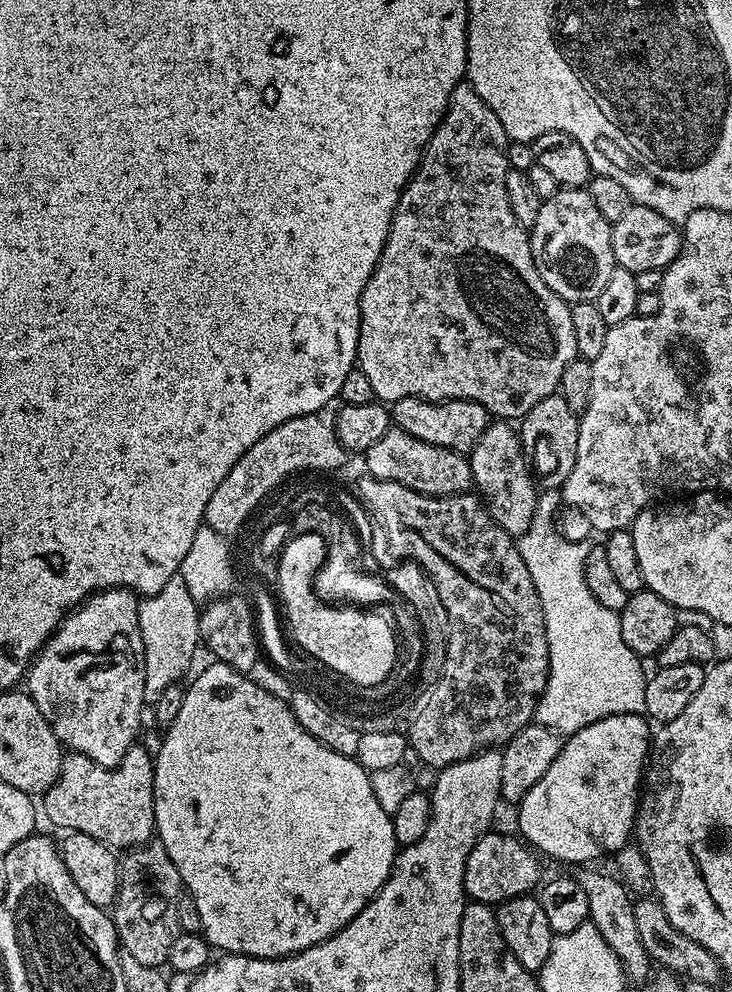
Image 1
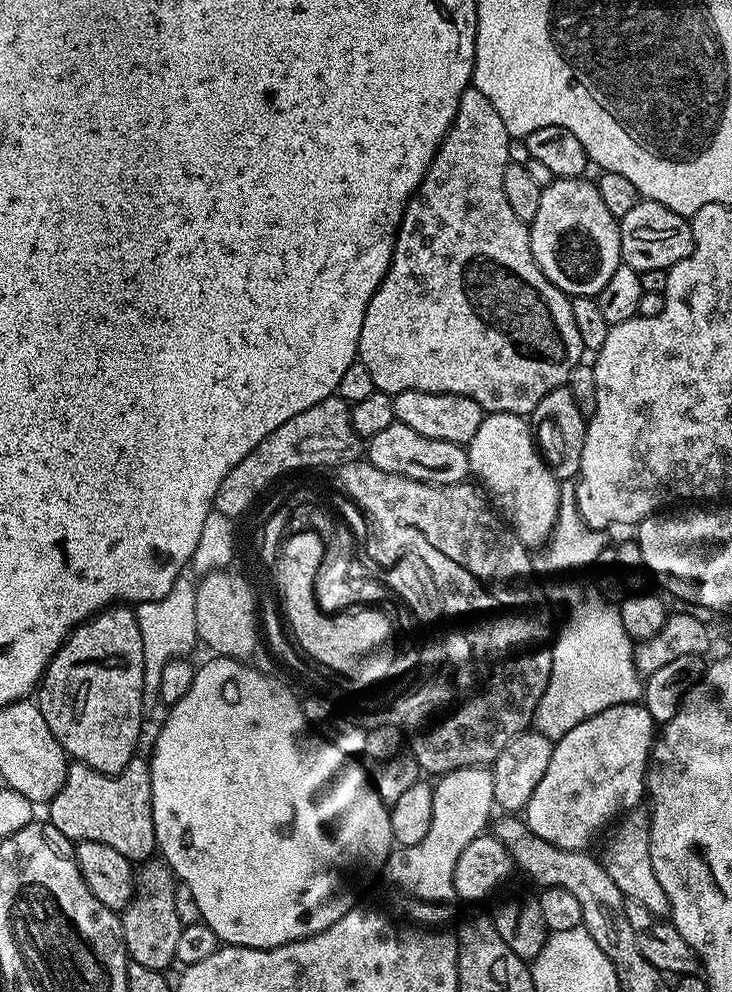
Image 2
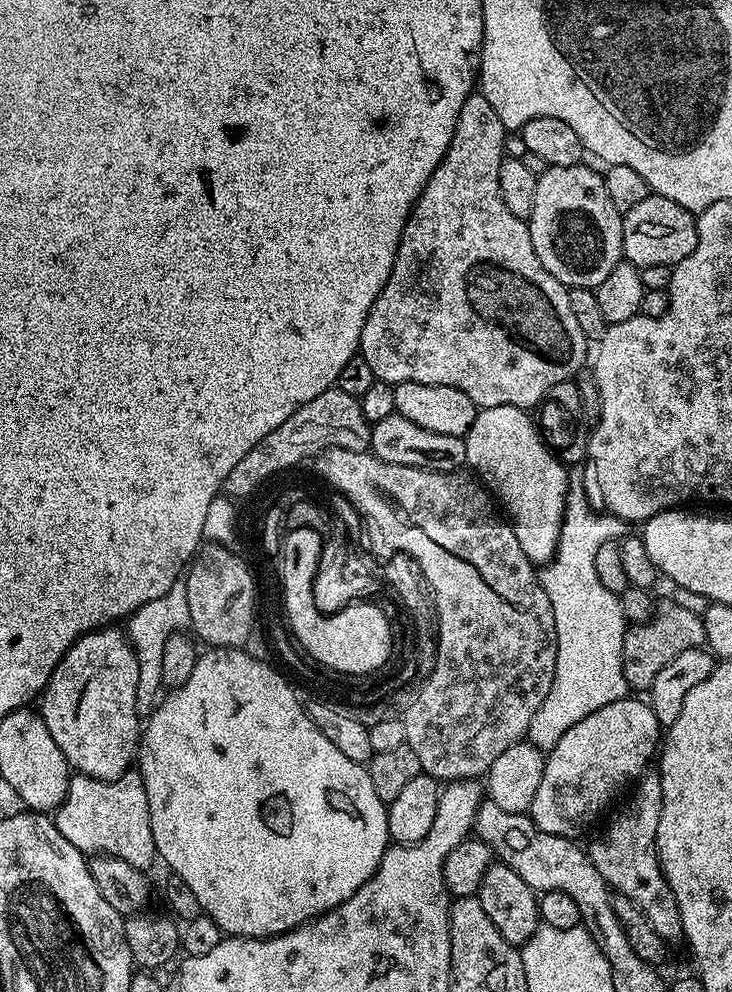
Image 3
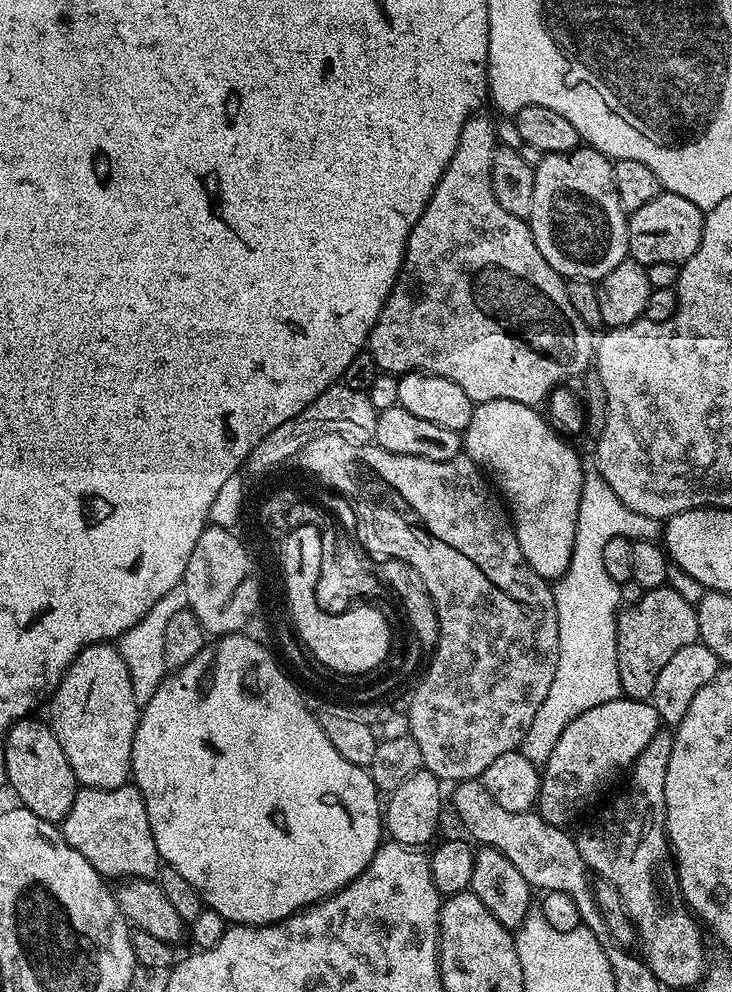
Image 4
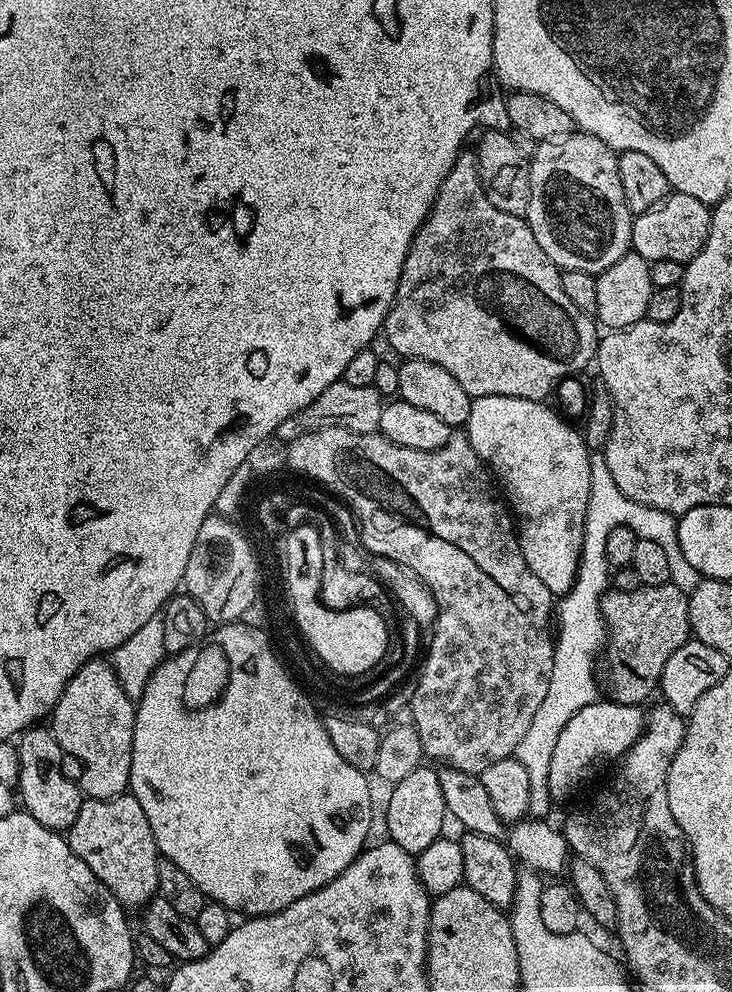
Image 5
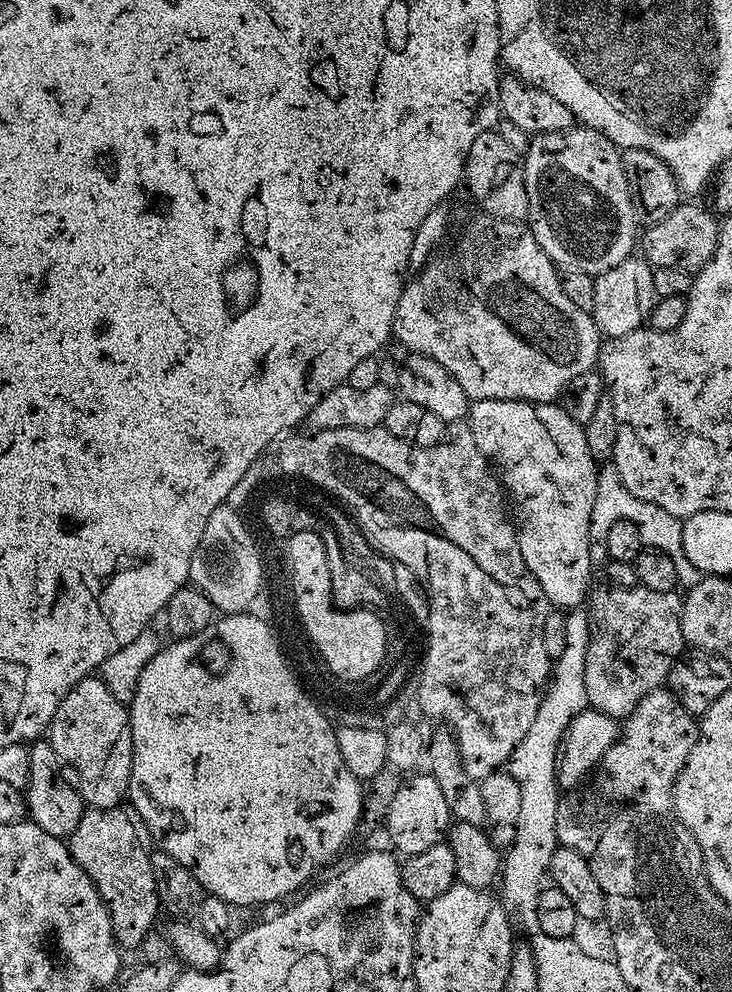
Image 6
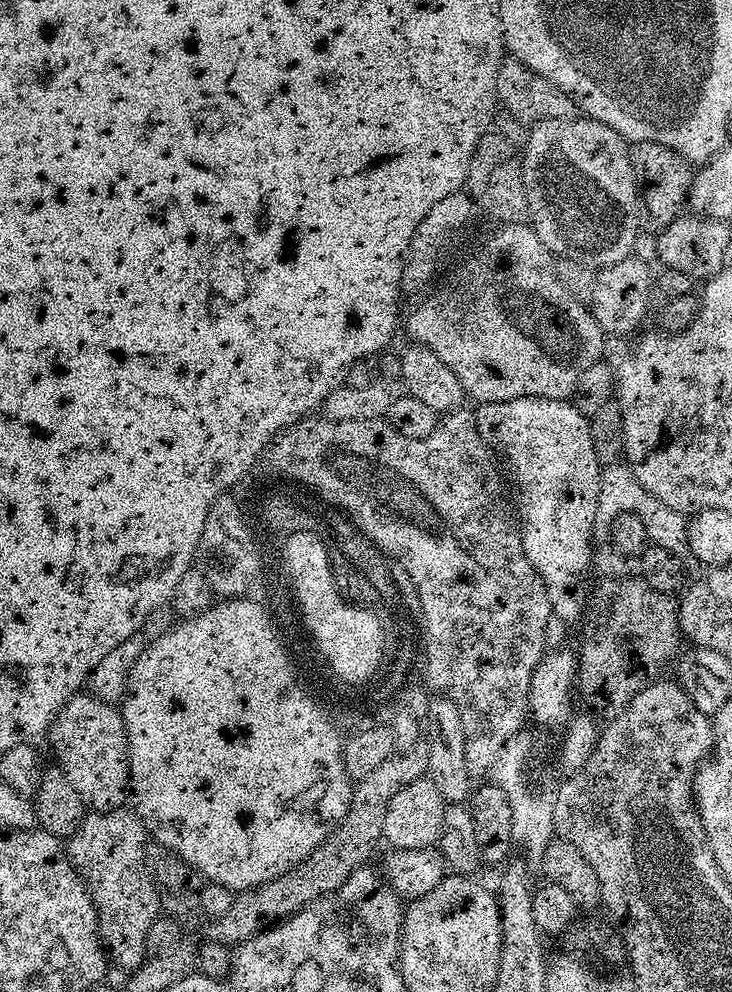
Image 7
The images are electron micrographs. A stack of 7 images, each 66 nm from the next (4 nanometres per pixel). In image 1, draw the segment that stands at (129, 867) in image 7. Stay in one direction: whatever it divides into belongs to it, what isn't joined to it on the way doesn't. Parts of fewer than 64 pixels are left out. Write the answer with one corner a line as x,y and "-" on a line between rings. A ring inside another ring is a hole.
137,742
130,750
126,750
126,758
113,768
98,766
86,754
78,754
69,751
60,761
60,773
42,796
42,812
48,815
52,824
57,824
60,830
71,830
90,834
90,838
98,838
98,842
108,845
113,850
131,850
140,847
141,844
149,843
153,839
156,830
154,818
154,756
147,752

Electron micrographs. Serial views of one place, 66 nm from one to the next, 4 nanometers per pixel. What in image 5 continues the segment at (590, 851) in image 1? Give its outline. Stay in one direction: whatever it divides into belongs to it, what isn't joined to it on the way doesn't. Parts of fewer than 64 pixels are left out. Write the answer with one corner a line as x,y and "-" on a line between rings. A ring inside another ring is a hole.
598,698
590,706
578,710
566,722
554,755
550,757
548,789
553,802
568,800
587,780
592,780
607,764
615,765
630,750
630,746
644,730
646,712
638,704
618,704
611,698

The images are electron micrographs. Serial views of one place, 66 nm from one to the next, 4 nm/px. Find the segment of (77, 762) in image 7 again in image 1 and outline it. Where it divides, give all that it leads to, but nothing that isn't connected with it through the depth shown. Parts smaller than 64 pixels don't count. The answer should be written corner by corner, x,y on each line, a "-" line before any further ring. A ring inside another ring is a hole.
107,588
105,592
92,593
52,631
49,640
33,656
26,673
26,691
34,706
42,710
42,718
52,724
61,745
78,754
86,754
86,758
98,762
98,766
103,768
118,766
122,758
126,758
126,750
137,743
140,715
146,707
146,670
142,630
138,622
139,609
137,593
126,588

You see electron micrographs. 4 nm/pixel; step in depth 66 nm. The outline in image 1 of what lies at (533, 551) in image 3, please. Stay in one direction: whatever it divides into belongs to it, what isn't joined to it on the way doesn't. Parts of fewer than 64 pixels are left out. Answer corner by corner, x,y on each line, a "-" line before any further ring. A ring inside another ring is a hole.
508,422
489,423
488,429
472,447
472,483
475,491
486,501
489,514
513,538
518,538
530,526
536,509
538,487
532,481
528,460
517,429

